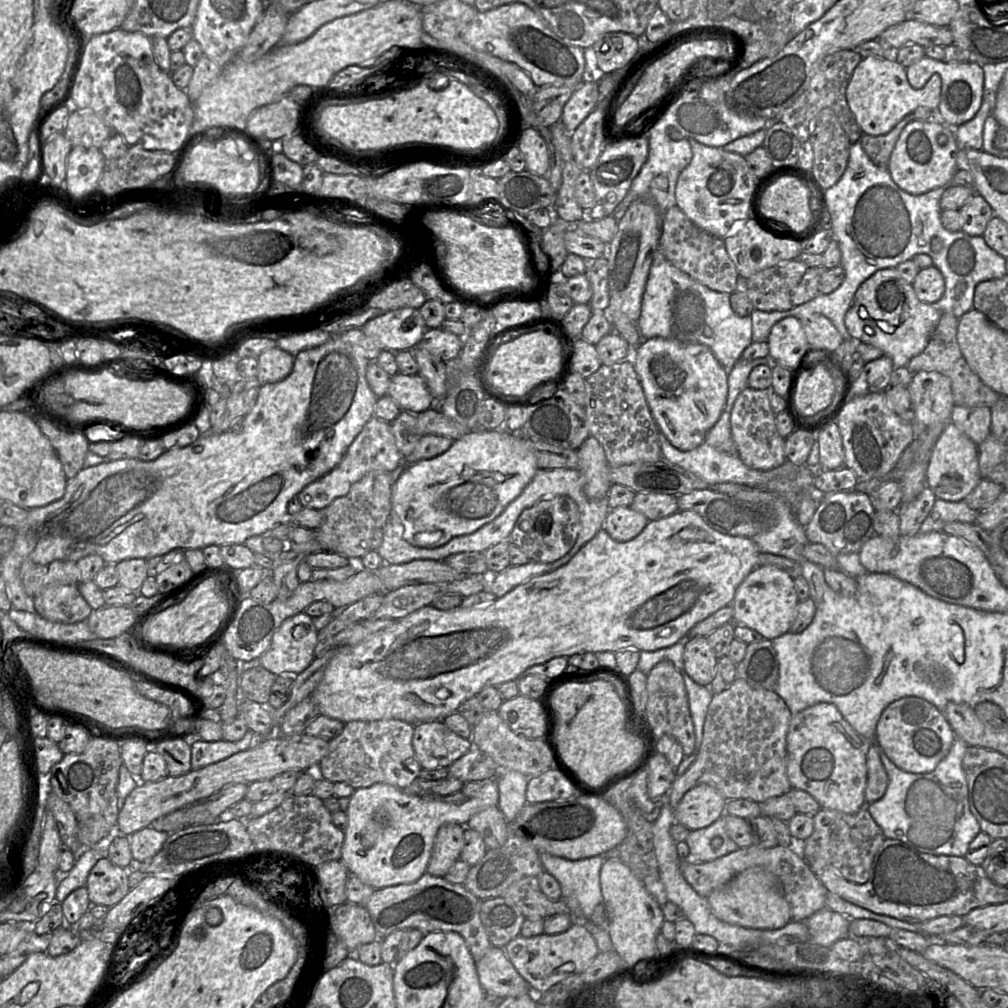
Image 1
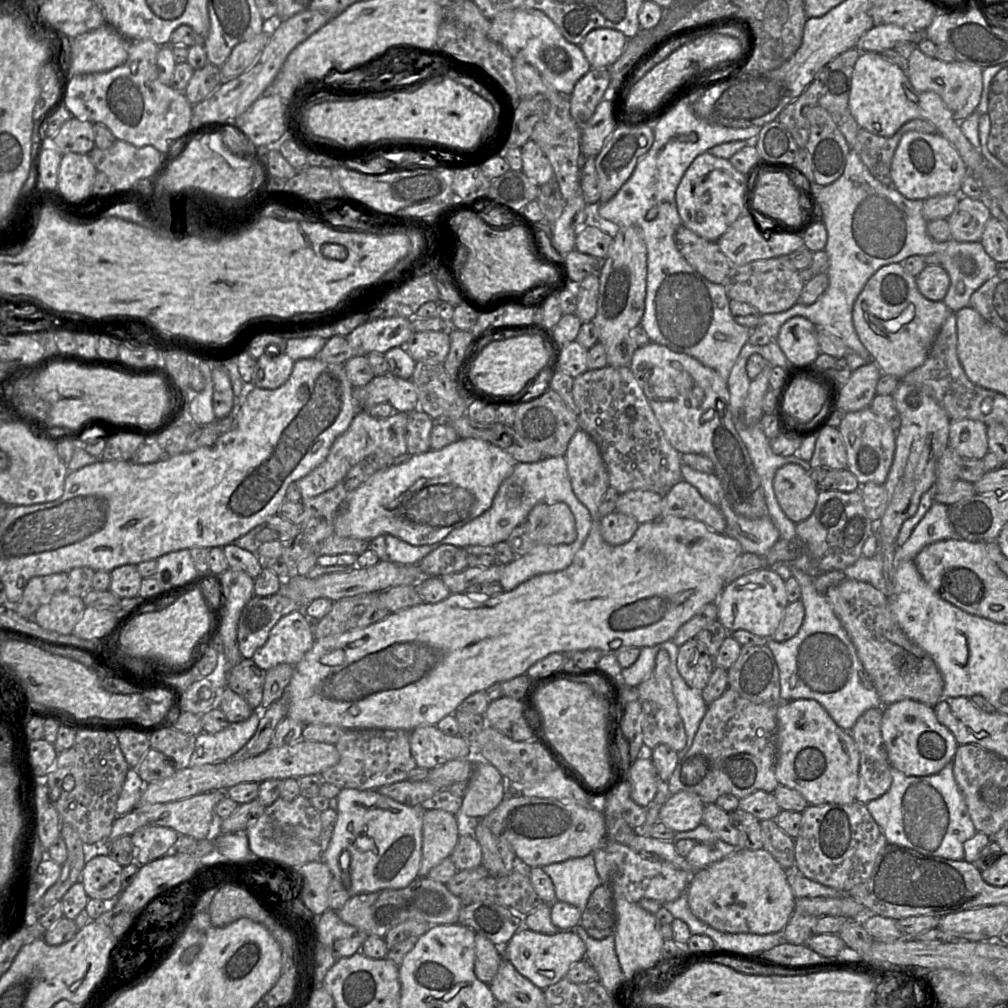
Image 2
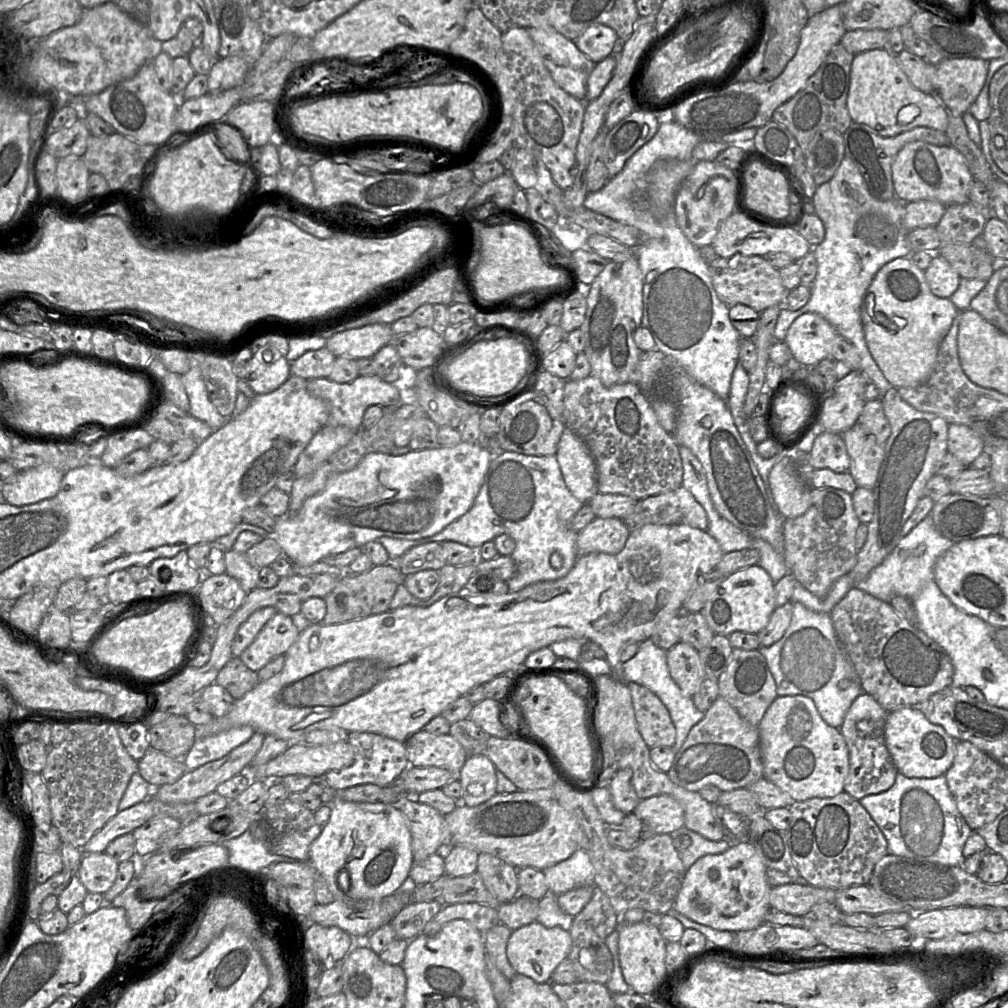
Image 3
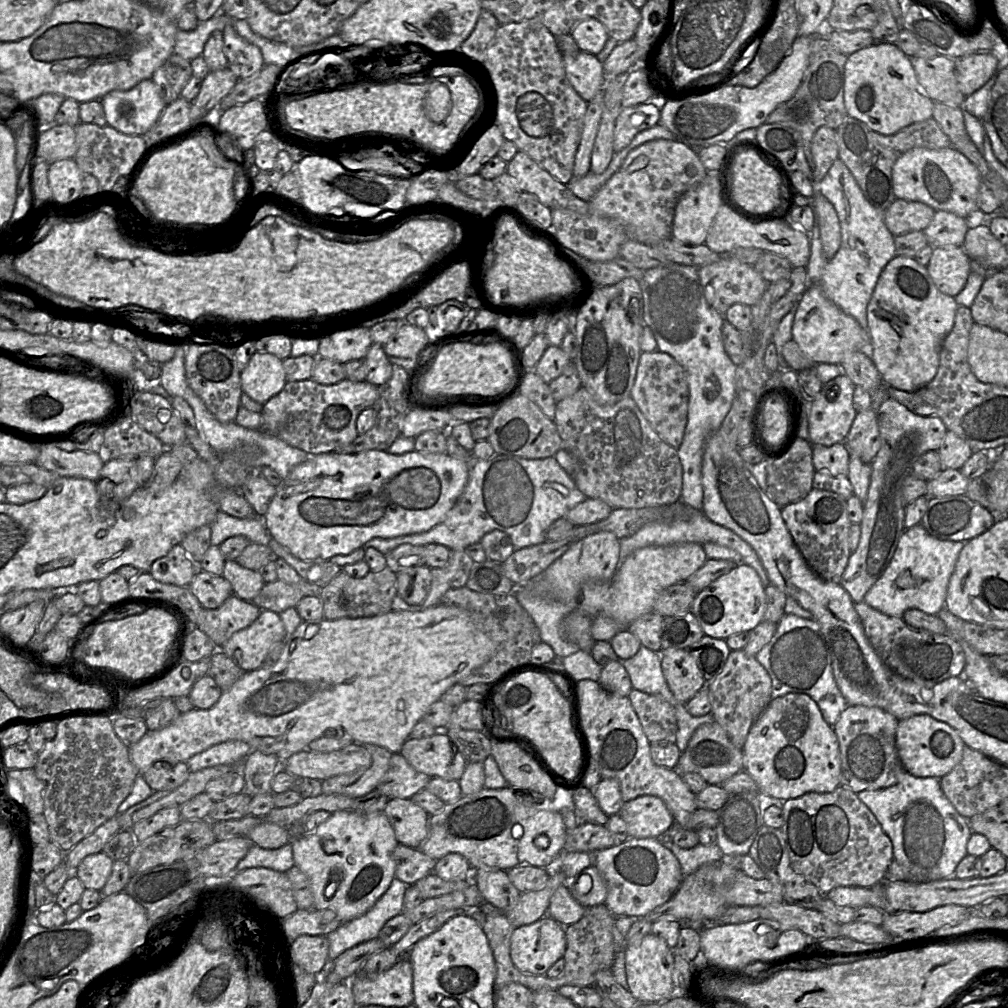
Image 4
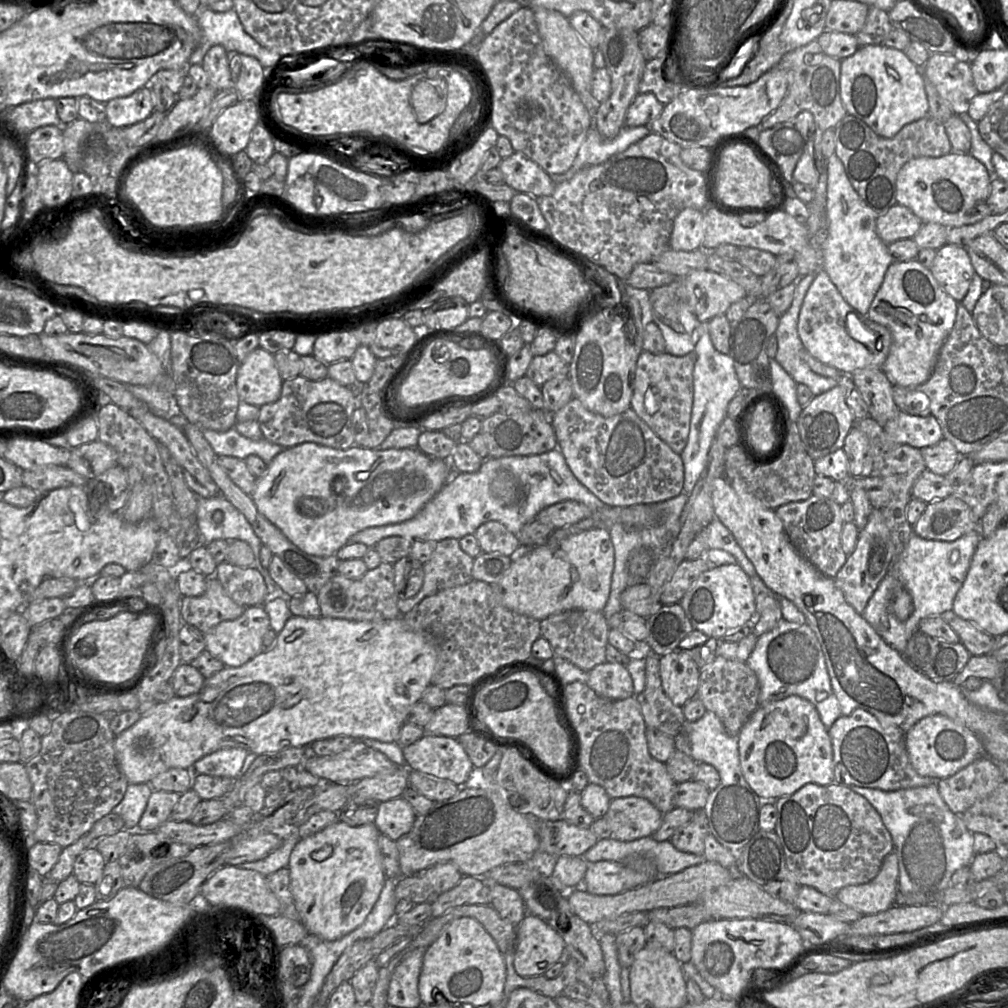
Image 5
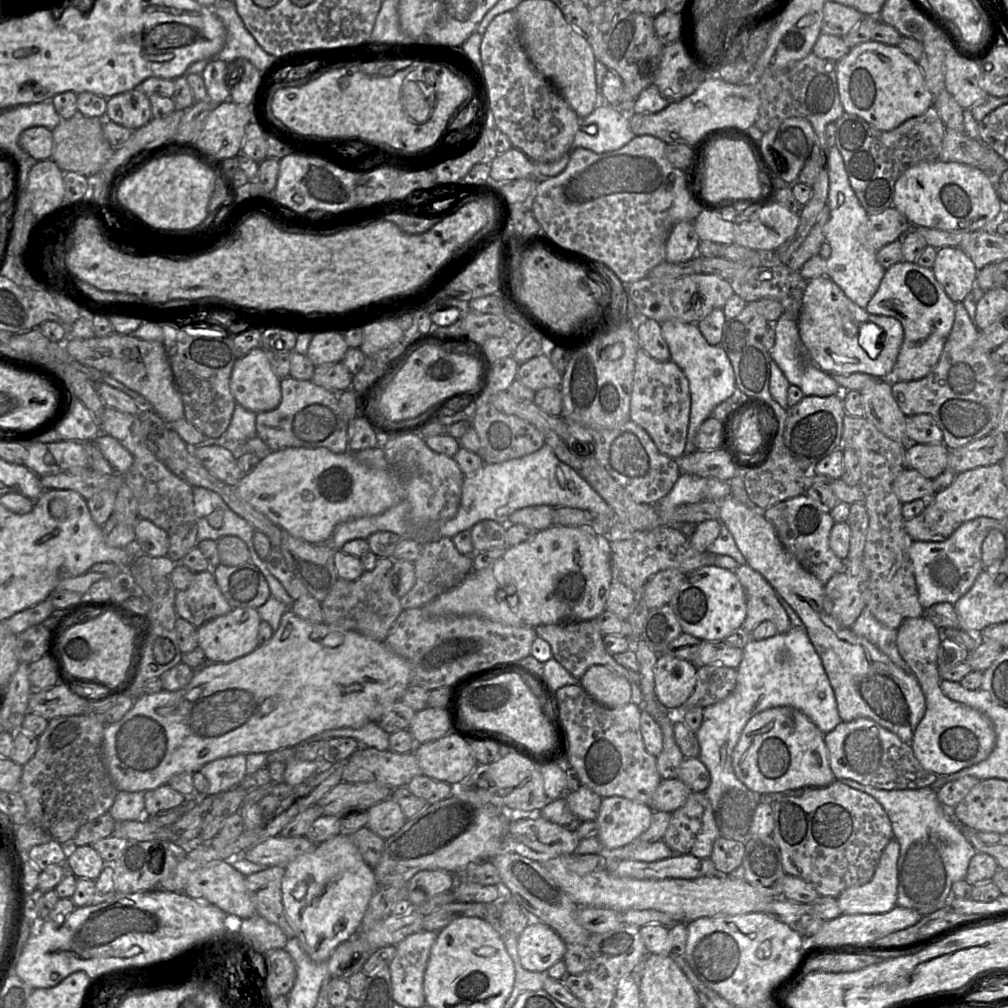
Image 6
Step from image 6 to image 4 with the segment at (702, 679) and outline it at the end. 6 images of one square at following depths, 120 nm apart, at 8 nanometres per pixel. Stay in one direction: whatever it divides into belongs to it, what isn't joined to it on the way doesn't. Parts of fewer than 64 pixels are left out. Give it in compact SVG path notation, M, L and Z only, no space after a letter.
M731 650L723 670L713 680L708 681L706 687L714 721L726 731L738 749L743 749L751 727L772 700L770 675L755 656L747 656L743 650Z

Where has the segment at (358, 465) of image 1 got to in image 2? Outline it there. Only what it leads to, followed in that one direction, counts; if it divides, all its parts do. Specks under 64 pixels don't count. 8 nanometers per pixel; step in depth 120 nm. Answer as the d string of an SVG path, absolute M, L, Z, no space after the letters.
M358 411L348 429L334 440L326 459L297 481L301 499L312 498L332 489L355 464L374 451L384 451L394 458L405 454L407 422L408 413L404 412L394 412L387 418L376 419L367 411Z

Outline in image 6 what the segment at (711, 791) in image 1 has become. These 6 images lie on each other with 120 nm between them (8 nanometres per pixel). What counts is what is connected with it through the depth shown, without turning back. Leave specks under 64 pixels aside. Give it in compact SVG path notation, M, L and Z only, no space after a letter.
M622 796L603 797L596 818L598 839L613 849L632 843L651 825L652 808Z

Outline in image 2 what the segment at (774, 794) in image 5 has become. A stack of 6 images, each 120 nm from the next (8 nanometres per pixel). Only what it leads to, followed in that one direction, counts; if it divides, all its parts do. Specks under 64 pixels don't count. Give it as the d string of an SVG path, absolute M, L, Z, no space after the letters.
M814 699L782 702L777 710L775 775L780 785L801 793L809 805L850 804L856 797L860 755L851 734L841 729Z

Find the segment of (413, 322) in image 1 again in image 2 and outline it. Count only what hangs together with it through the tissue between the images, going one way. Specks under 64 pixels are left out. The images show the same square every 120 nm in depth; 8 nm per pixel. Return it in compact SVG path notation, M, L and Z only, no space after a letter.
M390 317L368 321L346 336L358 355L371 352L385 354L394 347L405 346L413 333L411 319Z

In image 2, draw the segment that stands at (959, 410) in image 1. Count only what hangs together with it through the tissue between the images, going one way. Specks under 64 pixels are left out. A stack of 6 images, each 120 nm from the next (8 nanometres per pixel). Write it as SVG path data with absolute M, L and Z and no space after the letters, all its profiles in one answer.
M951 420L949 447L962 458L982 459L989 451L987 427L978 420Z

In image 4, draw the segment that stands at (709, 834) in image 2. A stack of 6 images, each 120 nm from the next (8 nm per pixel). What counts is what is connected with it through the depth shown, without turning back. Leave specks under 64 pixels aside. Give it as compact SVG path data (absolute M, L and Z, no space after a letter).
M664 838L663 844L679 861L684 876L695 872L705 864L720 861L724 855L717 844L707 846L699 843L693 848L684 849L675 845L669 838Z

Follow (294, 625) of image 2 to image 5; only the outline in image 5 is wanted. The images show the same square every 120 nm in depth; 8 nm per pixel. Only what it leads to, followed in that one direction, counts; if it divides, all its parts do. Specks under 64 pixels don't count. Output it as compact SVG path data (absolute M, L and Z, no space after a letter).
M263 605L248 606L240 617L222 621L204 634L205 648L225 666L239 667L263 651L262 640L268 629L270 629L270 620Z

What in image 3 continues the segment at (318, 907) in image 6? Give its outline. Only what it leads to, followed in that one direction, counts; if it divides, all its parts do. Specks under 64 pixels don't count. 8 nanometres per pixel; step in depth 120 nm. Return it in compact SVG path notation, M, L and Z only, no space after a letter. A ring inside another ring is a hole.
M332 790L332 794L333 798L328 804L330 817L310 845L309 862L325 879L334 900L374 899L393 894L409 876L414 861L411 833L402 812L389 803L351 802L342 799L335 790ZM343 876L347 876L344 886L341 882Z

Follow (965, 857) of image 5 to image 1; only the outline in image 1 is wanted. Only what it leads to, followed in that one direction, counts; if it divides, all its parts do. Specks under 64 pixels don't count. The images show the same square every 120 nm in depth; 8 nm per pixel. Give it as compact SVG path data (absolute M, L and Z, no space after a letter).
M955 737L948 754L936 768L928 773L910 773L898 768L879 748L880 759L887 772L888 785L884 795L872 803L867 810L889 839L899 839L912 848L927 854L964 857L972 840L981 831L969 805L968 783L962 761L969 745Z

